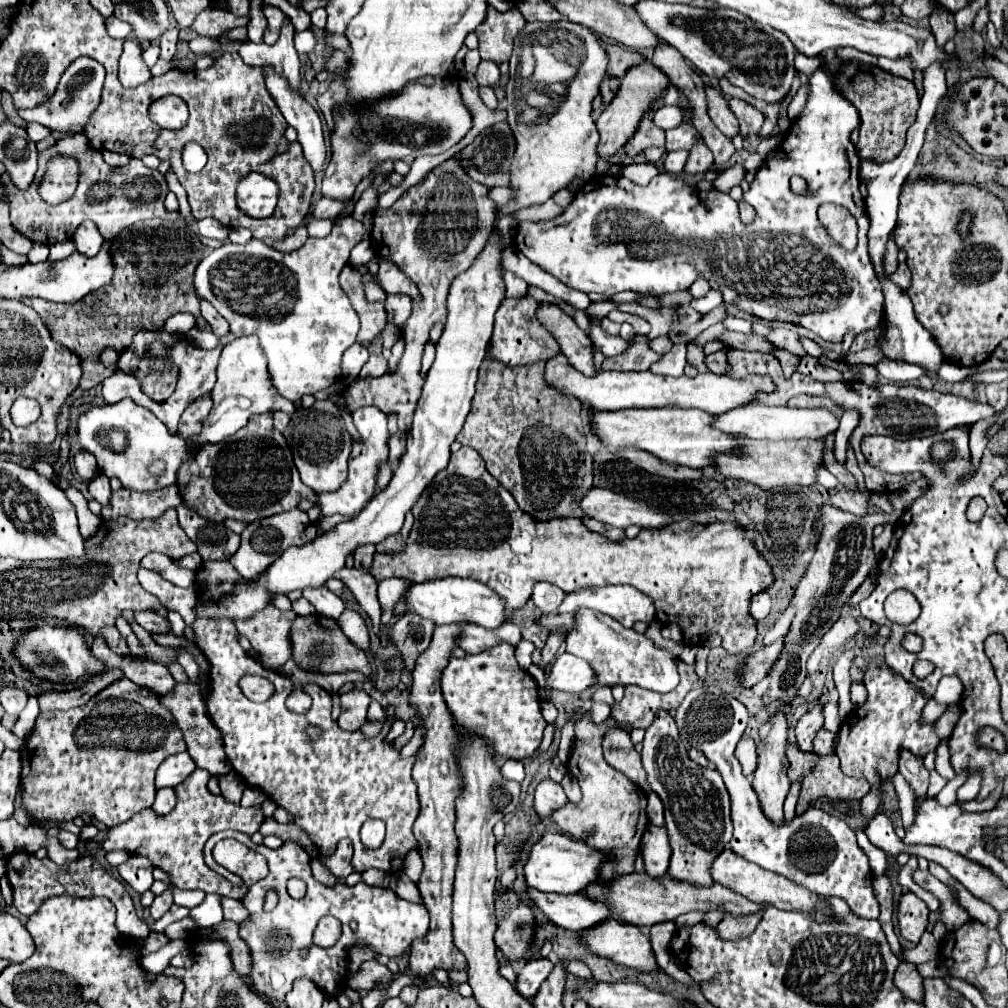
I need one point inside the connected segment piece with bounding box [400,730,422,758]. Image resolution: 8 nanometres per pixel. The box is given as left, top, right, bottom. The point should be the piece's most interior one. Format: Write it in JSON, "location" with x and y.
{"location":[416,742]}

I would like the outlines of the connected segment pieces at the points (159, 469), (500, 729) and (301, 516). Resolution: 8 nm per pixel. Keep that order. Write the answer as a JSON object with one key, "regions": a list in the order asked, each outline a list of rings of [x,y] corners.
{"regions":[[[[124,398],[118,404],[104,404],[104,406],[92,406],[78,418],[78,444],[94,454],[98,460],[98,470],[106,474],[108,478],[118,478],[124,488],[128,490],[160,490],[170,484],[176,484],[176,472],[180,464],[188,458],[188,452],[192,446],[188,446],[184,440],[178,438],[178,434],[170,436],[166,426],[146,408],[138,406],[134,400]]],[[[500,644],[492,650],[466,656],[452,658],[450,664],[442,672],[442,694],[448,704],[448,710],[460,724],[462,732],[480,734],[484,740],[492,740],[492,752],[500,758],[528,758],[542,742],[542,732],[546,728],[546,720],[540,714],[540,694],[534,678],[522,670],[514,658],[514,646]]],[[[290,510],[290,512],[282,512],[282,514],[276,514],[272,518],[262,518],[262,520],[256,520],[256,522],[250,522],[244,530],[242,530],[242,542],[240,542],[240,548],[236,550],[236,554],[232,554],[230,558],[230,564],[236,568],[236,572],[242,576],[242,578],[256,578],[264,568],[268,568],[288,546],[296,544],[304,544],[304,542],[310,542],[314,540],[318,534],[318,528],[314,522],[308,520],[306,512],[302,510]]]]}

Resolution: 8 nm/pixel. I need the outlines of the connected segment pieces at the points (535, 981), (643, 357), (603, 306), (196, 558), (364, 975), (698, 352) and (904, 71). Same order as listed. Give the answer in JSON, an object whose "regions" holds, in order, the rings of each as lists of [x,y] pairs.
{"regions":[[[[532,958],[532,960],[528,960],[524,970],[518,974],[516,990],[520,994],[524,994],[524,998],[532,998],[536,994],[536,990],[540,988],[540,984],[552,972],[552,966],[554,966],[554,962],[550,962],[548,958]]],[[[636,336],[636,342],[632,342],[624,354],[606,358],[602,362],[602,370],[648,370],[658,360],[660,354],[648,346],[648,336]]],[[[592,302],[584,312],[586,312],[586,316],[606,316],[610,310],[614,310],[614,306],[616,306],[616,302]]],[[[198,552],[180,558],[180,560],[172,560],[172,562],[176,563],[181,567],[185,567],[191,570],[197,570],[203,563]]],[[[368,960],[360,966],[360,970],[348,978],[348,986],[358,992],[370,992],[380,986],[388,986],[392,982],[394,974],[376,960]]],[[[688,344],[688,362],[690,362],[690,364],[692,364],[699,373],[706,373],[709,371],[704,363],[704,358],[705,354],[702,347]]],[[[908,56],[905,58],[898,58],[894,61],[886,57],[879,57],[877,66],[882,70],[894,74],[896,76],[902,76],[913,82],[914,74],[910,67],[912,59]]]]}

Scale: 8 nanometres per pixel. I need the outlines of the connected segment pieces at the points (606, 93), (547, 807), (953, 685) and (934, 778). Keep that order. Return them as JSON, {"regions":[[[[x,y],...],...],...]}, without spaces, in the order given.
{"regions":[[[[612,76],[604,78],[604,82],[602,82],[602,86],[600,86],[600,94],[602,94],[604,104],[608,104],[608,102],[614,98],[618,86],[620,86],[620,80],[618,80],[618,78],[612,78]]],[[[544,780],[536,786],[536,792],[534,792],[534,810],[536,814],[540,816],[540,820],[550,820],[552,814],[560,808],[560,806],[566,806],[568,804],[568,798],[562,790],[560,784],[552,782],[552,780]]],[[[948,676],[940,680],[934,700],[938,704],[954,704],[960,700],[960,696],[962,696],[962,682],[956,676]]],[[[932,770],[930,772],[930,788],[928,788],[928,794],[930,796],[936,796],[944,786],[946,786],[946,780],[936,770]]]]}

